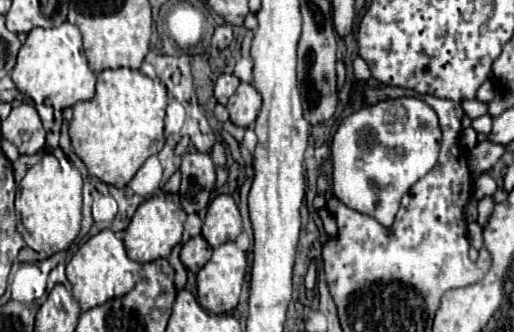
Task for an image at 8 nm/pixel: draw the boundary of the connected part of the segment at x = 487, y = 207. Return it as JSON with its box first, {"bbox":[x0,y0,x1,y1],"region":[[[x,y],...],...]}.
{"bbox":[477,196,493,228],"region":[[[487,196],[487,198],[483,198],[481,202],[479,202],[479,218],[477,218],[477,224],[481,226],[481,228],[485,228],[487,226],[487,222],[489,222],[489,216],[491,216],[491,212],[493,212],[493,198],[491,196]]]}

